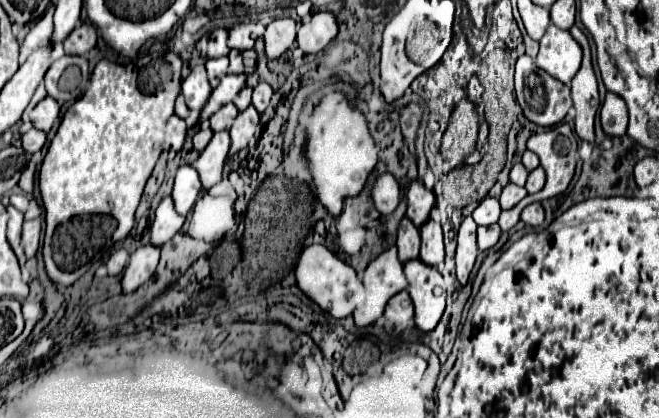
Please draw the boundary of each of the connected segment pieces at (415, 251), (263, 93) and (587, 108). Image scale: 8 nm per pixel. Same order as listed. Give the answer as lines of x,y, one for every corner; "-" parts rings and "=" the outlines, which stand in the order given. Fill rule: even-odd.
403,217
401,219
401,225
399,225
399,239
397,239
399,259
405,263
409,259
419,257
419,245
421,245
419,229
411,223
411,219
=
259,83
255,89
253,89
253,107
263,113
267,107
269,107
269,101
271,101
271,87
267,83
=
573,25
569,29
569,33
583,47
583,65
571,81
573,105
577,109
575,131
583,141
589,141
593,145
595,143
593,123
595,123
595,115
599,109
599,93
597,93
597,75
595,75
593,63
591,63
591,45
589,45
589,37
577,25

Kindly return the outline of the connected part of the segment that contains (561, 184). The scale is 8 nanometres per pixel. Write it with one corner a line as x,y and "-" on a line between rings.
559,123
547,131
541,131
541,133
535,133
529,137
527,141
527,149
531,149
533,153
537,153
537,157
541,159
543,167
545,167
545,173
547,173
547,183
545,187
535,193
535,195
527,195
523,197
513,209
507,209
507,211
501,211
501,217
499,217
499,225
503,231
509,231
517,221
519,221
519,213
523,207
527,207
529,203
535,203
535,201
543,201
543,199
549,199
549,197
555,197
559,193
563,193
567,189
567,185
571,183
571,177
575,173
575,163
577,163
577,139
575,139
575,133
573,129
567,125
567,123

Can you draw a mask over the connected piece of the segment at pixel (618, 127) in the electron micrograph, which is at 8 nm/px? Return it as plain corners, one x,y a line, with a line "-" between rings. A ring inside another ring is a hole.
607,93
603,105
601,105
601,127
607,135
625,135
629,123
629,111
625,107
625,101
615,95

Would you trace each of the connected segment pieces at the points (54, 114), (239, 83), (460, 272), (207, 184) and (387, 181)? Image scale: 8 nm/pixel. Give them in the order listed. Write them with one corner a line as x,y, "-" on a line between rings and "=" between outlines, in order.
47,95
43,101
37,103
37,107
31,113
33,125
41,131
49,131
55,125
55,121
59,119
59,109
61,109
59,103
55,103
55,99
51,99
=
225,75
225,77
221,79
221,83
213,89
213,93
211,93
205,109
203,109
201,115
199,115
199,121
209,119
209,117
211,117
215,111
219,111
223,105
231,103
231,101
235,99
235,95
245,87
245,79
247,79
245,75
=
465,217
461,227
459,227
459,241
457,241
457,255
455,255
455,269
457,269
457,279
461,285
467,283
469,273
475,265
477,259
477,223
473,217
=
221,131
215,133
213,139
209,141
209,145
205,147
205,151
199,155
199,159
193,163
193,167
199,171
199,179
205,191
209,191
211,187
219,185
223,179
223,165
229,153
229,133
=
383,173
377,177
371,189
371,199
381,215
389,215
395,211
395,207
399,205
399,183
391,173

